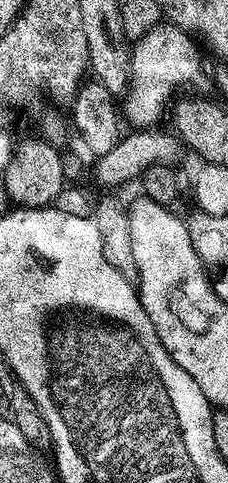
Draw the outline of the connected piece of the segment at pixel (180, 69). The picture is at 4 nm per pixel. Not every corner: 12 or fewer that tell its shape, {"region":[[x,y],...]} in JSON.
{"region":[[160,22],[131,49],[127,116],[158,125],[198,78],[194,44]]}

